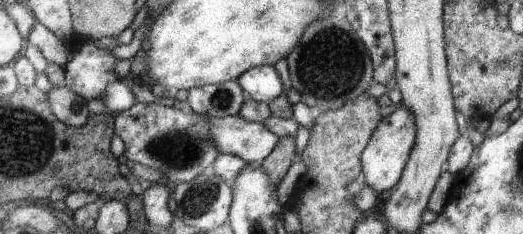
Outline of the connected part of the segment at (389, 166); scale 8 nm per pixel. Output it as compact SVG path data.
M404 105L398 107L387 117L383 117L376 129L373 129L364 151L361 152L361 175L365 185L370 186L379 194L382 191L392 190L400 180L409 151L413 148L414 136L417 135L414 114Z

